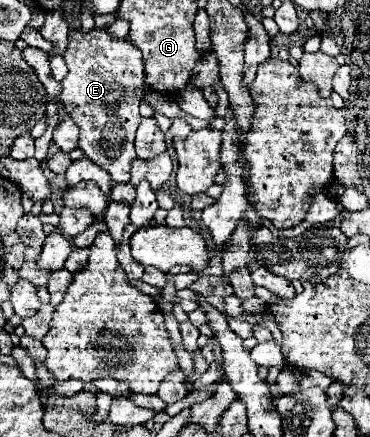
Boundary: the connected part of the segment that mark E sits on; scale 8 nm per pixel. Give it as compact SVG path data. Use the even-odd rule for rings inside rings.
M63 16L63 18L69 24L69 44L63 54L69 74L61 82L61 100L63 100L65 112L71 114L73 122L79 126L79 148L85 152L87 158L91 158L95 164L107 170L115 184L129 182L131 162L137 156L133 140L135 140L135 130L141 122L139 104L145 94L145 70L143 70L141 50L137 50L137 46L133 46L129 40L113 38L109 34L109 26L83 32L79 20L73 20L69 16Z

